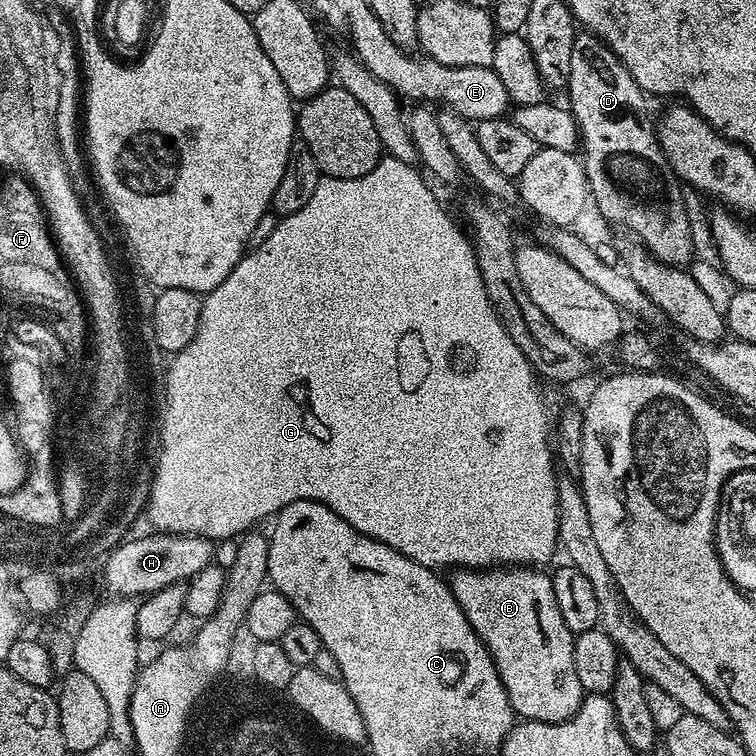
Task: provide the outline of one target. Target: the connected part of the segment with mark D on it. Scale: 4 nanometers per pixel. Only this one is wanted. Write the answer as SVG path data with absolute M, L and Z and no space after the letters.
M580 30L576 33L576 41L574 42L574 50L570 54L570 74L568 75L568 86L566 89L568 101L567 107L570 109L572 116L576 120L576 128L580 131L580 143L578 145L579 151L584 151L582 155L582 163L584 166L584 173L588 179L588 190L590 193L591 203L596 204L596 208L609 220L612 224L621 224L624 228L629 228L634 235L637 236L639 243L643 245L647 251L651 252L656 259L661 260L663 264L675 264L677 266L688 266L688 263L693 263L694 255L692 250L690 223L686 216L686 206L683 205L682 184L678 179L672 167L668 165L668 159L664 157L664 151L660 149L660 142L657 133L643 120L644 116L644 100L646 101L646 94L638 86L638 82L634 82L634 78L630 74L630 70L626 70L626 66L618 57L610 50L610 46L604 41L599 40L598 37L592 35L587 30Z

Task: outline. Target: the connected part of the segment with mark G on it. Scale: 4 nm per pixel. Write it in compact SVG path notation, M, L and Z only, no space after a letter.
M385 155L385 156L384 156L384 157L383 157L383 158L381 158L381 160L379 160L379 161L378 161L378 162L377 162L377 163L376 163L376 165L375 165L375 166L374 166L374 170L370 170L370 174L366 174L366 175L365 175L365 176L363 176L363 177L362 177L362 178L334 178L334 177L333 177L333 176L326 176L326 175L321 175L321 178L320 178L320 181L319 181L319 182L318 182L318 186L317 186L317 187L316 187L316 189L315 189L315 190L314 190L314 194L313 194L313 195L312 195L312 197L310 197L310 202L306 202L306 206L302 206L302 210L298 210L298 214L290 214L290 215L289 215L289 216L285 216L285 217L283 217L283 218L280 218L280 219L277 219L277 222L276 222L276 229L275 229L275 230L274 230L274 234L270 234L270 238L266 238L266 242L262 242L262 246L258 246L258 247L257 247L257 248L254 248L254 249L251 249L251 251L249 251L249 252L248 252L248 253L247 253L247 254L246 254L246 255L245 255L245 256L243 256L243 258L242 258L242 259L240 259L240 261L239 261L239 262L238 262L238 266L234 266L234 270L230 270L230 274L229 274L229 275L228 275L228 276L227 276L227 278L226 278L226 279L224 279L224 281L223 281L223 282L221 282L221 283L220 283L220 284L219 284L219 285L218 285L218 287L217 287L217 288L216 288L216 289L215 289L215 290L213 290L213 291L212 291L212 292L209 292L209 293L207 293L207 295L205 295L205 296L204 296L204 297L203 297L203 300L202 300L202 303L201 303L201 306L200 306L200 317L199 317L199 318L198 318L198 330L197 330L197 331L196 331L196 333L195 333L195 334L194 334L194 338L193 338L193 339L192 339L192 341L191 341L191 342L190 342L190 346L186 346L186 347L185 347L185 348L183 348L183 350L182 350L182 351L180 351L180 352L178 352L178 353L175 353L175 355L173 355L173 356L172 356L172 357L171 357L171 360L172 360L172 365L170 365L170 366L169 366L169 368L168 368L168 377L166 377L166 378L165 378L165 380L164 380L164 417L162 417L162 418L161 418L161 420L160 420L160 461L158 461L158 462L157 462L157 464L156 464L156 468L155 468L155 464L154 464L154 475L153 475L153 476L152 476L152 477L151 477L151 480L150 480L150 485L151 485L151 492L150 492L150 493L149 493L149 495L148 495L148 496L147 496L147 507L146 507L146 518L147 518L147 516L148 516L148 520L149 520L149 522L150 522L150 523L152 523L152 524L153 524L153 526L154 526L154 527L152 527L152 528L153 528L153 529L155 529L155 531L156 531L156 532L157 532L157 533L185 533L185 534L195 534L195 535L198 535L198 536L205 536L205 537L208 537L208 539L210 539L210 540L211 540L211 541L213 541L213 542L219 542L219 541L222 541L222 540L227 540L227 539L229 539L229 538L236 538L236 537L239 537L239 536L240 536L240 535L241 535L241 534L243 534L243 533L245 533L245 532L247 532L247 531L249 531L249 529L251 529L251 528L252 528L252 527L253 527L253 526L256 526L256 525L259 525L259 524L256 524L256 523L258 523L258 522L259 522L259 520L264 520L264 519L266 519L266 518L267 518L267 516L268 516L268 519L269 519L269 518L272 518L272 517L275 517L275 515L276 515L276 513L277 513L277 512L281 512L281 511L282 511L282 510L283 510L283 509L284 509L284 508L285 508L285 507L286 507L286 506L290 506L290 502L298 502L298 501L299 501L299 500L317 500L317 501L318 501L318 502L322 502L322 503L323 503L323 504L325 504L325 505L326 505L326 506L330 506L330 510L334 510L334 514L338 514L338 515L339 515L339 516L340 516L340 517L341 517L341 518L343 518L343 519L344 519L344 520L345 520L345 521L346 521L346 522L350 522L350 526L354 526L354 530L355 530L355 531L356 531L356 532L361 532L361 533L362 533L362 534L366 534L366 535L367 535L367 536L369 536L369 537L370 537L370 538L374 538L374 539L375 539L375 540L377 540L377 541L378 541L378 542L386 542L386 546L390 546L390 547L391 547L391 548L393 548L393 549L394 549L394 550L398 550L398 551L399 551L399 552L401 552L401 553L402 553L402 554L406 554L406 558L410 558L410 559L411 559L411 560L413 560L413 561L414 561L414 562L418 562L418 563L419 563L419 564L421 564L421 565L422 565L422 566L426 566L426 567L427 567L427 568L431 568L431 569L433 569L433 570L444 570L444 569L440 569L440 568L448 568L448 569L447 569L447 570L452 570L452 569L456 569L456 570L492 570L492 569L495 569L495 568L496 568L496 567L497 567L497 566L544 566L544 563L546 563L546 562L547 562L547 560L548 560L548 559L550 559L550 558L551 558L551 556L552 556L552 555L554 555L554 554L555 554L555 552L558 552L558 541L559 541L559 538L560 538L560 535L559 535L559 534L558 534L558 494L557 494L557 493L556 493L556 477L557 477L557 475L558 475L558 469L556 469L556 468L555 468L555 466L554 466L554 465L552 465L552 456L553 456L553 460L554 460L554 448L553 448L553 445L552 445L552 448L551 448L551 446L550 446L550 445L548 445L548 436L549 436L549 440L550 440L550 416L549 416L549 420L548 420L548 408L547 408L547 406L546 406L546 405L544 405L544 396L543 396L543 394L542 394L542 393L540 393L540 384L541 384L541 381L540 381L540 380L539 380L539 379L538 379L538 377L537 377L537 374L536 374L536 372L535 372L535 370L533 370L533 368L532 368L532 367L531 367L531 366L530 366L530 362L529 362L529 361L528 361L528 360L527 360L527 359L526 359L526 358L525 358L525 356L524 356L524 355L523 355L523 354L522 354L522 350L518 350L518 346L514 346L514 338L510 338L510 337L509 337L509 336L508 336L508 335L507 335L507 334L506 334L506 330L505 330L505 329L504 329L504 327L503 327L503 326L502 326L502 322L501 322L501 321L500 321L500 320L499 320L499 318L497 318L497 316L496 316L496 312L495 312L495 311L494 311L494 310L493 310L493 308L492 308L492 303L491 303L491 302L490 302L490 298L489 298L489 297L488 297L488 295L487 295L487 294L486 294L486 286L485 286L485 285L484 285L484 283L483 283L483 282L482 282L482 274L481 274L481 273L480 273L480 271L479 271L479 270L478 270L478 262L477 262L477 261L476 261L476 251L475 251L475 250L473 250L473 249L472 249L472 241L471 241L471 239L469 239L469 237L468 237L468 236L467 236L467 235L466 235L466 232L465 232L465 229L464 229L464 228L463 228L463 227L461 227L461 228L462 228L462 229L460 229L460 228L459 228L459 226L458 226L458 225L456 225L456 224L455 224L455 222L454 222L454 221L452 221L452 216L451 216L451 214L450 214L450 213L448 213L448 212L447 212L447 210L446 210L446 209L444 209L444 208L443 208L443 206L442 206L442 205L440 205L440 200L439 200L439 198L438 198L438 197L436 197L436 196L435 196L435 194L434 194L434 193L432 193L432 192L431 192L431 190L430 190L430 189L428 189L428 184L427 184L427 182L426 182L426 181L424 181L424 178L426 178L426 176L425 176L425 173L424 173L424 172L423 172L423 171L421 171L421 169L420 169L420 168L419 168L419 167L417 167L417 165L416 165L416 164L415 164L415 163L412 163L412 162L409 162L409 161L407 161L407 160L399 160L399 159L398 159L398 158L394 158L394 157L393 157L393 156L390 156L390 155Z

